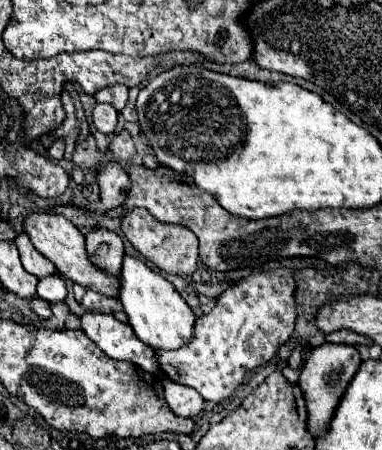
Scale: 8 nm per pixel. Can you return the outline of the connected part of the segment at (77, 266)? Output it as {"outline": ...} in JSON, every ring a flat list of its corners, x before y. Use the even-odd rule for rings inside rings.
{"outline":[[35,210,35,212,29,212,23,216,23,232,29,236,29,240,33,242,33,246,45,256,49,258,57,272,61,272,63,276,71,278,73,282,81,284,83,288,87,290,97,290,105,296,113,296,117,298,117,290,119,290,119,278,113,278,113,276,105,276,103,272,99,272,87,258,87,252,85,252,85,236,61,214,55,214,55,212,45,212,45,210]]}

